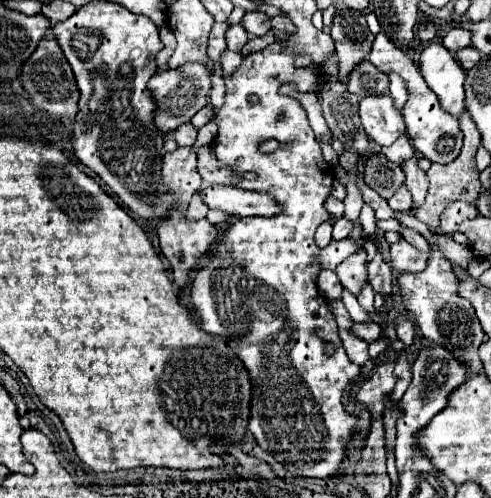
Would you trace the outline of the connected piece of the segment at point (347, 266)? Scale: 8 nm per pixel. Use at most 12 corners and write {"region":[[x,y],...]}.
{"region":[[358,251],[336,267],[342,287],[354,295],[366,283],[366,253]]}

